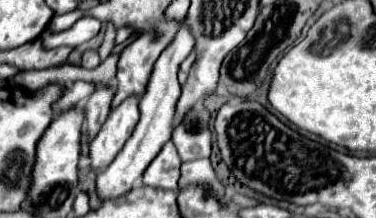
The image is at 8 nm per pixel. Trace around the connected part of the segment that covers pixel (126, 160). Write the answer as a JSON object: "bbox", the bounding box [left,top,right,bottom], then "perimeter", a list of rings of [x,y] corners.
{"bbox":[97,27,193,201],"perimeter":[[[187,27],[179,29],[173,43],[161,53],[161,57],[155,63],[155,69],[151,73],[149,85],[145,95],[139,101],[139,113],[141,119],[133,129],[133,135],[127,139],[125,147],[121,149],[121,153],[115,157],[115,161],[97,175],[97,197],[103,201],[107,199],[117,199],[125,193],[129,193],[133,189],[133,183],[139,183],[143,171],[147,169],[147,165],[157,157],[157,153],[161,151],[161,147],[171,139],[171,133],[175,129],[175,119],[177,119],[177,101],[181,95],[181,85],[177,81],[177,69],[181,65],[181,61],[193,51],[193,37],[189,33]]]}

